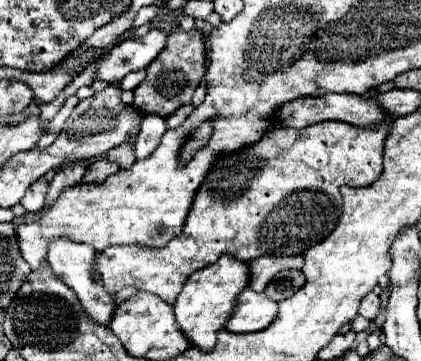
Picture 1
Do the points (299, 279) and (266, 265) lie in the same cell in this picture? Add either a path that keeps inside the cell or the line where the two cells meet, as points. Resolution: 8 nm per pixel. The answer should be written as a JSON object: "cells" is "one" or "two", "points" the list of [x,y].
{"cells":"two","points":[[264,293],[265,288],[269,285],[269,282],[272,281],[272,279],[278,273],[281,273],[283,270],[286,269],[302,269]]}

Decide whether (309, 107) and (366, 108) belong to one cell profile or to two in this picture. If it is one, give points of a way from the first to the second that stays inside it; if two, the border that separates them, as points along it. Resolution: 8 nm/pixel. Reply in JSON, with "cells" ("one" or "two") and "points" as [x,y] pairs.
{"cells":"one","points":[[337,108]]}

